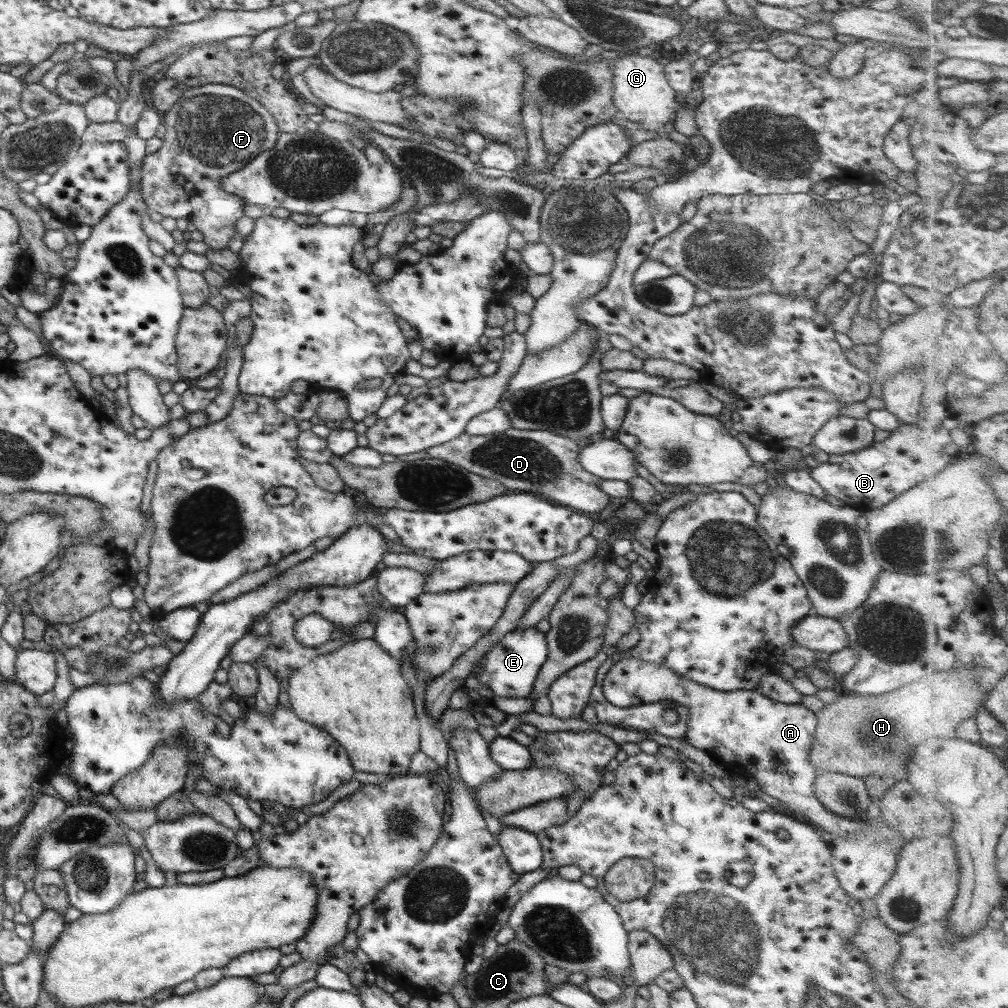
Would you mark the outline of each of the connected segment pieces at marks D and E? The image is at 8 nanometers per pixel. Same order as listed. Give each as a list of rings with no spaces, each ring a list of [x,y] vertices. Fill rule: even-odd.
[[[507,428],[501,433],[481,436],[469,436],[469,434],[463,432],[457,438],[453,438],[453,440],[449,440],[449,442],[440,446],[433,446],[425,452],[427,457],[456,464],[459,468],[463,468],[471,474],[495,480],[497,484],[505,486],[509,492],[527,492],[557,505],[565,506],[575,512],[581,512],[581,514],[595,514],[599,511],[605,514],[610,496],[607,496],[597,487],[601,479],[590,475],[579,465],[577,456],[580,452],[579,448],[583,449],[583,442],[580,441],[569,440],[565,436],[557,436],[556,433],[545,430]]]
[[[527,627],[515,629],[505,633],[501,639],[487,652],[479,672],[471,676],[485,686],[495,697],[499,698],[527,698],[533,689],[533,684],[548,651],[545,635],[535,629]]]

